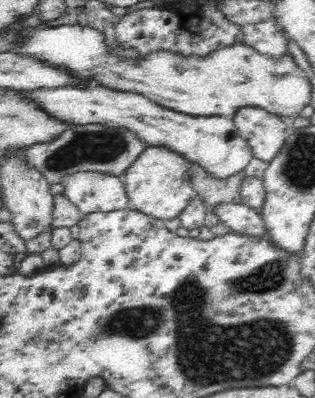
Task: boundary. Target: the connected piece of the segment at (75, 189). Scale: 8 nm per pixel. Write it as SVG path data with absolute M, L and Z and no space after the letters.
M74 171L61 176L59 183L64 186L63 194L78 207L83 215L93 212L112 212L131 207L124 177L98 171Z

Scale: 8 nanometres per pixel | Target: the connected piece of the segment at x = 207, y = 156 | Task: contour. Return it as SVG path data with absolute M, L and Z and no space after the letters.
M61 84L34 90L16 92L24 102L38 106L52 120L68 125L84 126L85 124L126 125L136 130L138 137L144 137L146 144L169 145L208 169L208 171L225 177L242 170L252 158L254 149L242 133L235 128L235 122L229 116L194 116L185 112L163 107L161 104L148 100L145 96L130 92L118 92L98 85L80 87Z

